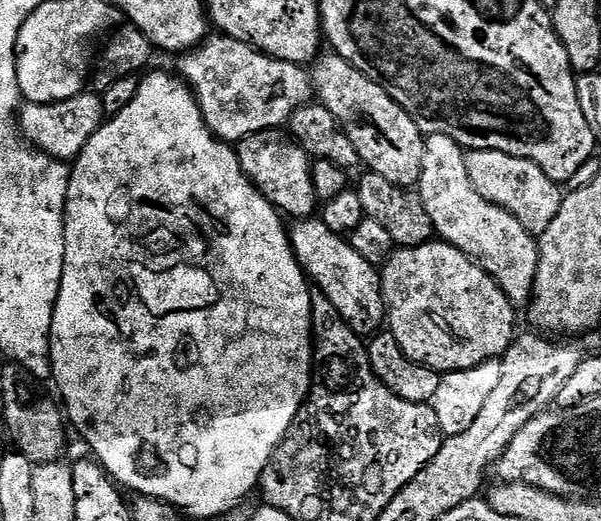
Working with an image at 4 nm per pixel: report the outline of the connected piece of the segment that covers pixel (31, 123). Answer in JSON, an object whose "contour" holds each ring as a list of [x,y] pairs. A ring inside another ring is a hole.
{"contour":[[[99,94],[75,95],[57,103],[25,102],[18,112],[20,129],[34,147],[53,155],[56,159],[75,160],[82,149],[94,137],[94,133],[106,122],[104,100]]]}

